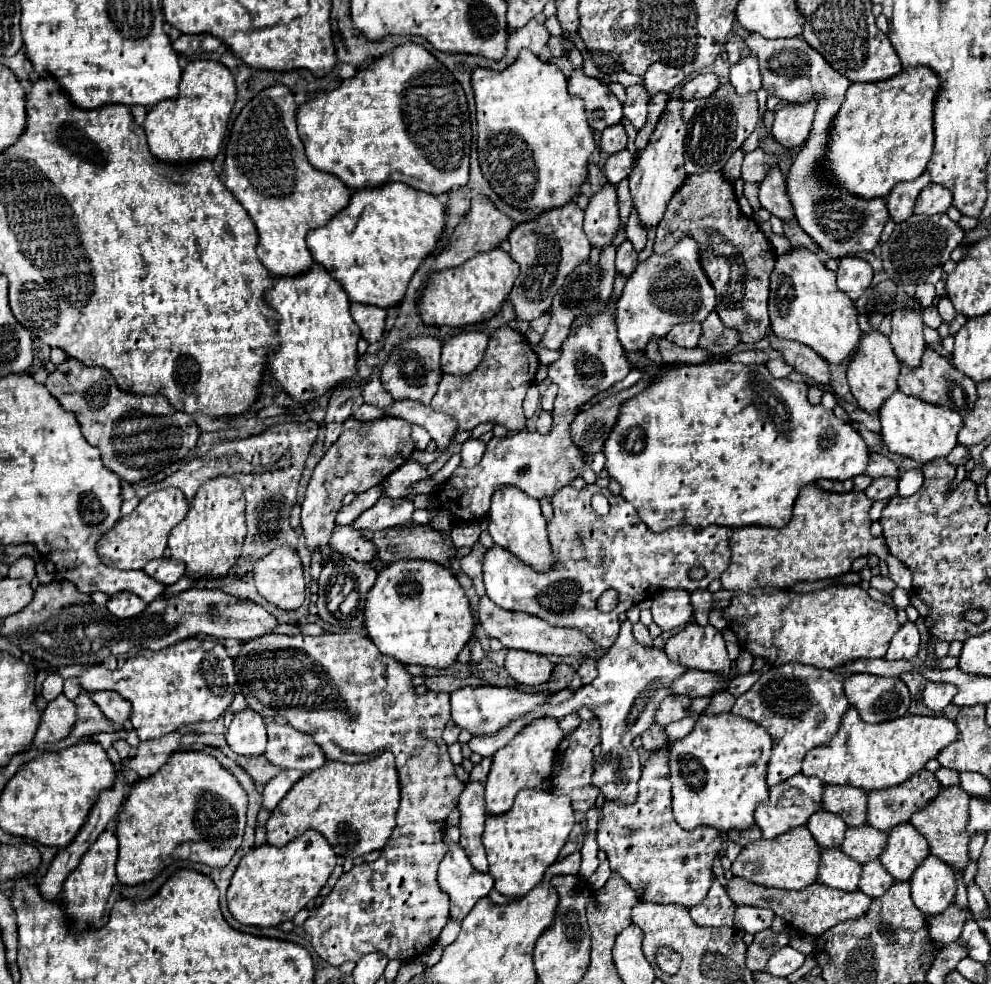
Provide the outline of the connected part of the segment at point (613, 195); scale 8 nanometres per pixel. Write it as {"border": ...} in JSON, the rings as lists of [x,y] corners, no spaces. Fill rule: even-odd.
{"border":[[[605,185],[595,197],[591,197],[585,209],[585,235],[593,247],[609,247],[619,231],[617,211],[617,187]]]}

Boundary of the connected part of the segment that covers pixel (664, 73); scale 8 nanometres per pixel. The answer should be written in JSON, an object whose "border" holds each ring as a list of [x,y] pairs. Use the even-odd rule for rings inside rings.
{"border":[[[653,63],[647,73],[645,73],[645,87],[651,95],[655,93],[669,93],[675,87],[679,87],[685,81],[685,73],[681,73],[681,69],[671,67],[671,65],[661,65],[661,63]]]}

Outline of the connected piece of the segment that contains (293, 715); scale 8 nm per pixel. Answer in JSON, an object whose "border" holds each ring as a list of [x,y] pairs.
{"border":[[[325,631],[323,635],[319,637],[309,637],[309,635],[287,635],[287,649],[269,649],[267,645],[263,645],[261,639],[253,639],[249,643],[243,645],[243,651],[241,655],[235,659],[235,673],[237,673],[237,681],[239,681],[239,687],[241,687],[241,693],[245,695],[249,707],[253,711],[257,711],[261,717],[277,717],[277,715],[283,715],[289,725],[293,725],[297,731],[303,731],[303,733],[309,733],[317,745],[321,745],[321,751],[325,753],[327,761],[349,761],[349,763],[357,763],[359,757],[363,755],[371,755],[371,753],[379,753],[379,751],[391,751],[395,753],[395,763],[397,763],[397,773],[399,773],[399,785],[401,785],[401,805],[399,805],[399,811],[397,811],[397,827],[389,839],[389,843],[385,845],[385,849],[381,851],[379,859],[371,861],[371,863],[361,863],[361,865],[355,865],[349,873],[343,873],[341,879],[337,881],[337,885],[333,887],[333,891],[323,899],[323,905],[319,909],[311,909],[311,915],[309,919],[305,921],[305,931],[311,935],[311,945],[313,949],[317,951],[317,955],[325,961],[329,961],[331,965],[339,967],[341,963],[345,961],[359,961],[363,955],[367,953],[373,953],[373,951],[379,951],[379,953],[385,953],[389,959],[399,959],[399,961],[407,961],[411,957],[417,957],[421,955],[423,951],[427,951],[431,945],[435,945],[441,929],[447,925],[449,921],[449,897],[445,891],[439,889],[439,885],[435,885],[435,875],[437,875],[437,867],[441,863],[441,859],[445,857],[447,853],[447,845],[443,843],[443,829],[445,829],[445,821],[449,817],[449,813],[457,807],[457,797],[461,795],[461,789],[465,787],[463,781],[457,779],[455,775],[455,767],[449,759],[449,753],[447,753],[447,745],[441,737],[447,721],[451,719],[451,711],[449,711],[449,695],[447,693],[433,693],[433,691],[427,691],[425,695],[417,695],[415,693],[415,687],[411,685],[411,675],[405,671],[405,667],[401,663],[397,663],[395,659],[383,655],[369,637],[361,637],[359,633],[355,631],[347,631],[347,633],[329,633]]]}

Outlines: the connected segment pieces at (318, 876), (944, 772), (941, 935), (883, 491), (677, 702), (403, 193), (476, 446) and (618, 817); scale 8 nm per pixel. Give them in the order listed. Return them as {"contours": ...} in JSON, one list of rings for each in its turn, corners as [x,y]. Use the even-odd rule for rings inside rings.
{"contours":[[[[305,831],[285,847],[261,845],[243,855],[231,885],[227,889],[227,905],[231,915],[241,925],[275,927],[283,921],[291,921],[297,911],[313,901],[327,883],[337,855],[331,845],[317,831]]],[[[941,767],[937,773],[935,773],[935,777],[939,779],[939,783],[943,785],[943,787],[951,787],[951,785],[959,785],[959,773],[957,771],[949,771],[949,769],[945,769],[945,767]]],[[[951,905],[941,915],[933,915],[929,919],[929,933],[933,941],[943,943],[943,945],[957,941],[967,917],[969,917],[969,911],[961,911],[957,905]]],[[[879,477],[873,479],[871,485],[865,489],[865,495],[871,501],[883,501],[883,499],[891,499],[897,495],[897,481],[889,479],[889,477]]],[[[669,695],[661,701],[653,721],[661,727],[673,723],[673,721],[681,721],[685,717],[691,715],[691,699],[685,695]]],[[[389,183],[377,189],[361,189],[351,197],[351,203],[335,215],[325,227],[313,229],[307,235],[307,247],[323,269],[327,269],[337,283],[345,289],[351,301],[369,303],[381,309],[393,307],[403,301],[407,285],[425,257],[429,257],[445,231],[445,205],[439,197],[421,193],[405,183]]],[[[469,439],[467,443],[463,443],[463,449],[461,449],[461,465],[463,467],[473,467],[481,461],[481,457],[485,455],[485,443],[481,439]]],[[[669,745],[657,749],[651,753],[647,763],[643,765],[643,773],[639,779],[639,795],[637,803],[623,809],[623,813],[615,813],[615,803],[605,803],[601,809],[599,829],[597,829],[597,843],[599,849],[607,853],[607,861],[611,865],[611,871],[623,877],[631,889],[637,893],[639,899],[651,901],[651,903],[677,903],[687,909],[699,905],[713,879],[713,859],[723,849],[721,833],[712,827],[697,827],[692,831],[685,831],[673,821],[671,813],[671,783],[657,783],[657,779],[669,777]]]]}

